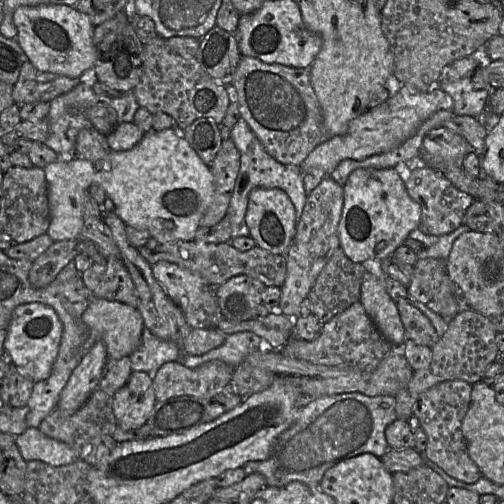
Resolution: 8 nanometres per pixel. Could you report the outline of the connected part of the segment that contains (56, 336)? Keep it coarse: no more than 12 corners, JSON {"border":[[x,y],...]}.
{"border":[[41,303],[15,307],[6,358],[33,383],[47,379],[63,324]]}

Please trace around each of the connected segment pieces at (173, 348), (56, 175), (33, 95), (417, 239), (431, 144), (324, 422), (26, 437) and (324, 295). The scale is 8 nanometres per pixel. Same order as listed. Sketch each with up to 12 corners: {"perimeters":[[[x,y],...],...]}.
{"perimeters":[[[144,327],[141,344],[129,357],[132,371],[154,374],[179,361],[176,344]],[[177,129],[44,169],[54,241],[81,237],[84,196],[159,244],[194,240],[211,168]],[[22,64],[13,86],[17,106],[51,102],[79,78]],[[462,224],[441,236],[424,234],[417,228],[405,245],[418,258],[446,261],[454,241],[471,230]],[[444,127],[430,130],[422,155],[408,168],[428,165],[461,171],[474,148]],[[396,396],[313,399],[266,460],[267,486],[318,488],[325,472],[390,448]],[[27,427],[15,437],[26,461],[64,466],[78,460],[70,446]],[[338,248],[307,299],[327,323],[360,302],[367,269]]]}

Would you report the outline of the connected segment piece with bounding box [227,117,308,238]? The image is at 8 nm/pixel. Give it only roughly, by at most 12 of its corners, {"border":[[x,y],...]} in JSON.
{"border":[[241,117],[231,129],[240,169],[227,211],[231,237],[249,237],[255,188],[280,189],[296,225],[308,194],[299,166],[272,158]]}

